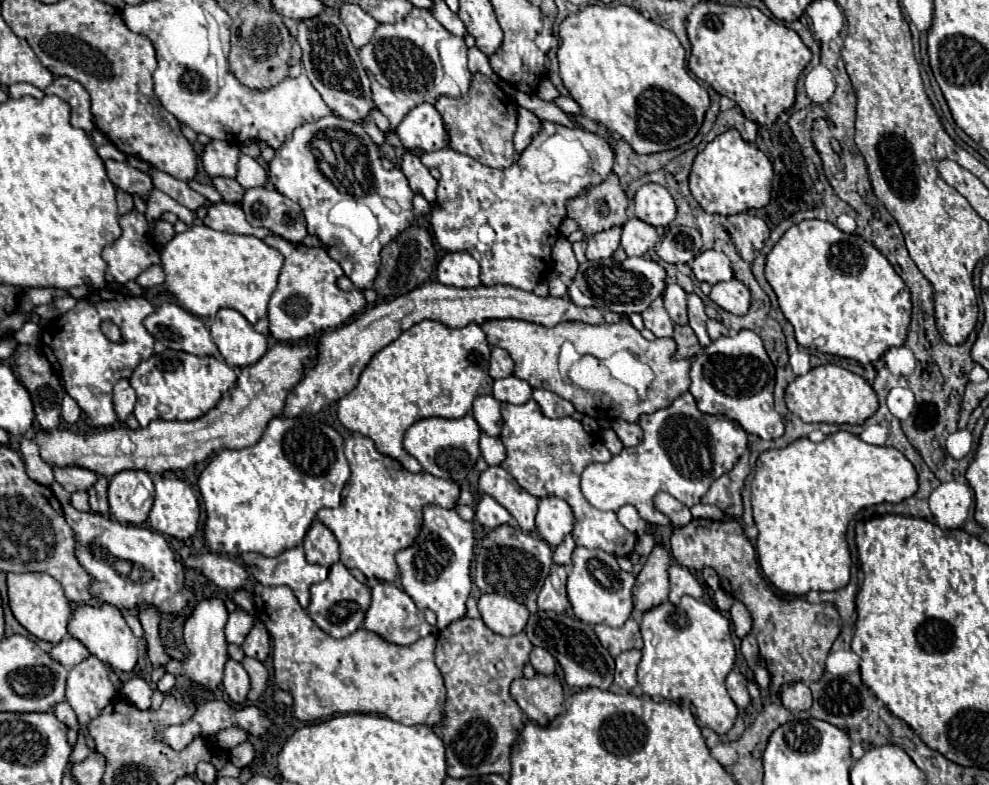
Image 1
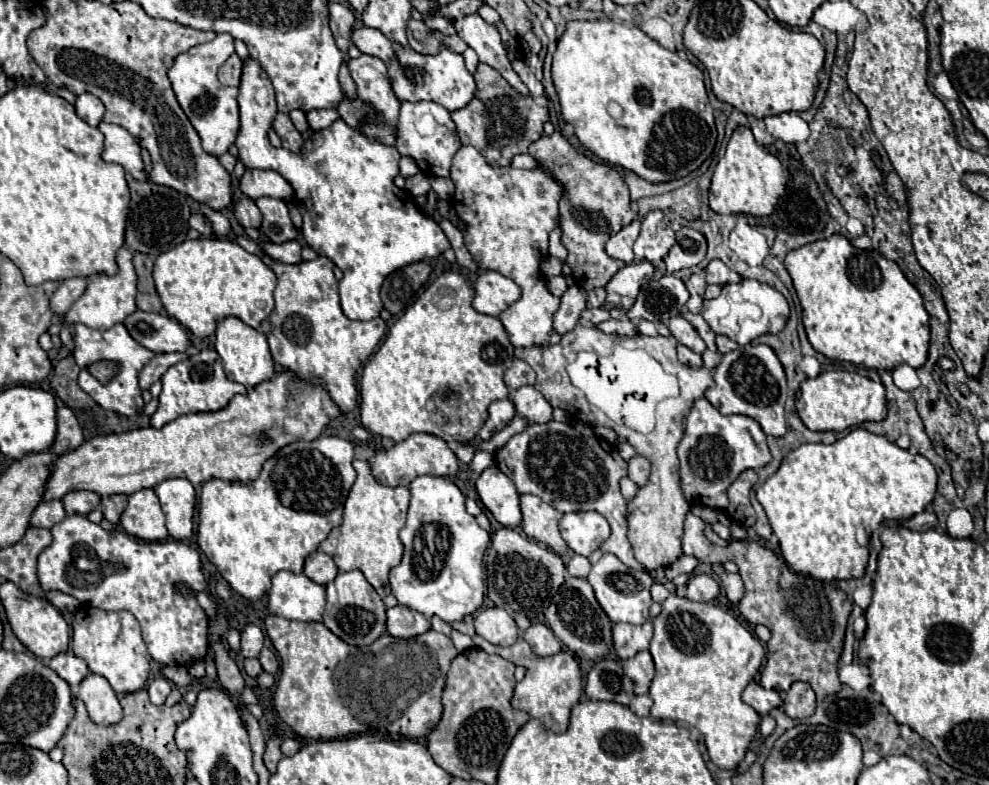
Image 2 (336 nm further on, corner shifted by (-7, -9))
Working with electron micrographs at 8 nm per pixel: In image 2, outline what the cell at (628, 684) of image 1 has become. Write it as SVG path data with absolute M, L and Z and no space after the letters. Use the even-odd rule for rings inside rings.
M641 651L635 657L623 661L625 675L635 685L635 695L645 695L649 691L651 679L653 679L653 659L649 651Z

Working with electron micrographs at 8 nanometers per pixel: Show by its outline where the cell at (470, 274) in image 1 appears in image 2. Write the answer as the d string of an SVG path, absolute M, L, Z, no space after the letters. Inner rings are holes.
M491 269L477 275L473 291L473 309L485 315L499 315L521 295L521 289L509 277Z

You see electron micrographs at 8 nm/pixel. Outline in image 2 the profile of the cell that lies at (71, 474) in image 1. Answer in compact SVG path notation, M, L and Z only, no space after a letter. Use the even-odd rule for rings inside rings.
M71 491L63 497L63 505L67 513L85 515L99 507L99 495L93 491Z

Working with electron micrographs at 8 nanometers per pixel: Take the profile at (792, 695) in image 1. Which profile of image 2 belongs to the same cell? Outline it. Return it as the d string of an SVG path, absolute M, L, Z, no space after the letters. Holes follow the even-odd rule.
M793 683L783 701L783 709L791 719L805 719L815 713L815 693L807 683Z

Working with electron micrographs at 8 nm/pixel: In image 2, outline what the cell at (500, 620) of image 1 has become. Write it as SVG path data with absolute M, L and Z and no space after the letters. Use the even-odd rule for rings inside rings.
M491 607L491 609L483 609L481 613L477 613L475 631L489 643L501 645L501 647L513 645L519 637L515 619L511 617L509 611L501 609L501 607Z

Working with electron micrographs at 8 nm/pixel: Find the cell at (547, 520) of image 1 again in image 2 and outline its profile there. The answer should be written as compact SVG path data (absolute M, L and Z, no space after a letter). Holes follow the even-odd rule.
M595 511L567 513L559 521L559 531L573 553L589 557L609 537L609 523Z

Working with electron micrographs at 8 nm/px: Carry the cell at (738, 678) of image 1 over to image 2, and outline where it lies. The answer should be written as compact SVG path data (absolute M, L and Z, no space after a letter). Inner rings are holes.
M751 681L743 691L743 701L751 705L759 715L765 715L781 703L781 697L775 689L769 691L769 689L763 689L759 683Z

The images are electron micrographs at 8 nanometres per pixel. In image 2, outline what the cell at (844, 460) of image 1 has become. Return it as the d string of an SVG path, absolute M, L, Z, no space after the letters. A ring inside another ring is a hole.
M853 429L847 437L835 441L833 445L805 443L799 449L789 451L775 475L757 489L757 501L763 505L771 529L779 539L785 563L795 573L811 575L819 581L835 581L861 579L865 575L869 549L867 545L857 543L859 529L863 529L869 537L885 519L903 519L921 513L933 501L935 489L937 473L923 455L901 449L883 435Z

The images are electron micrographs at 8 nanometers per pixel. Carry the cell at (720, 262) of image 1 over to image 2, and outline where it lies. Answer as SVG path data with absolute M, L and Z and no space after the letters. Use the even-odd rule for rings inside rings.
M713 259L707 267L705 267L705 277L707 277L707 283L715 283L715 285L727 285L727 283L739 283L741 281L741 275L733 269L729 269L723 261L719 259Z

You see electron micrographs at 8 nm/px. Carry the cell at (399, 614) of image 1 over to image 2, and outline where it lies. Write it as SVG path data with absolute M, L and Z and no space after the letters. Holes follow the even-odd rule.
M395 605L387 609L387 631L393 637L411 639L411 637L427 633L429 629L431 629L431 623L421 613L405 605Z

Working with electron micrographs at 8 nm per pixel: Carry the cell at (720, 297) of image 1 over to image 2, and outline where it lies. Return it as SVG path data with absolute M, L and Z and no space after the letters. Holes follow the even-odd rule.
M743 279L737 285L723 285L717 299L705 299L701 315L717 335L727 335L739 345L747 345L763 333L779 333L789 319L789 305L785 297L773 287L753 279Z

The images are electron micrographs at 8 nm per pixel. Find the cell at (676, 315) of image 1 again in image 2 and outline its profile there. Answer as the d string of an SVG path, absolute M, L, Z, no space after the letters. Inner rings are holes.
M677 315L677 317L673 317L673 319L669 321L669 331L671 331L671 335L673 335L679 343L683 343L685 347L693 349L695 353L703 353L703 351L705 351L703 339L699 337L699 333L695 331L695 327L693 327L683 315Z

